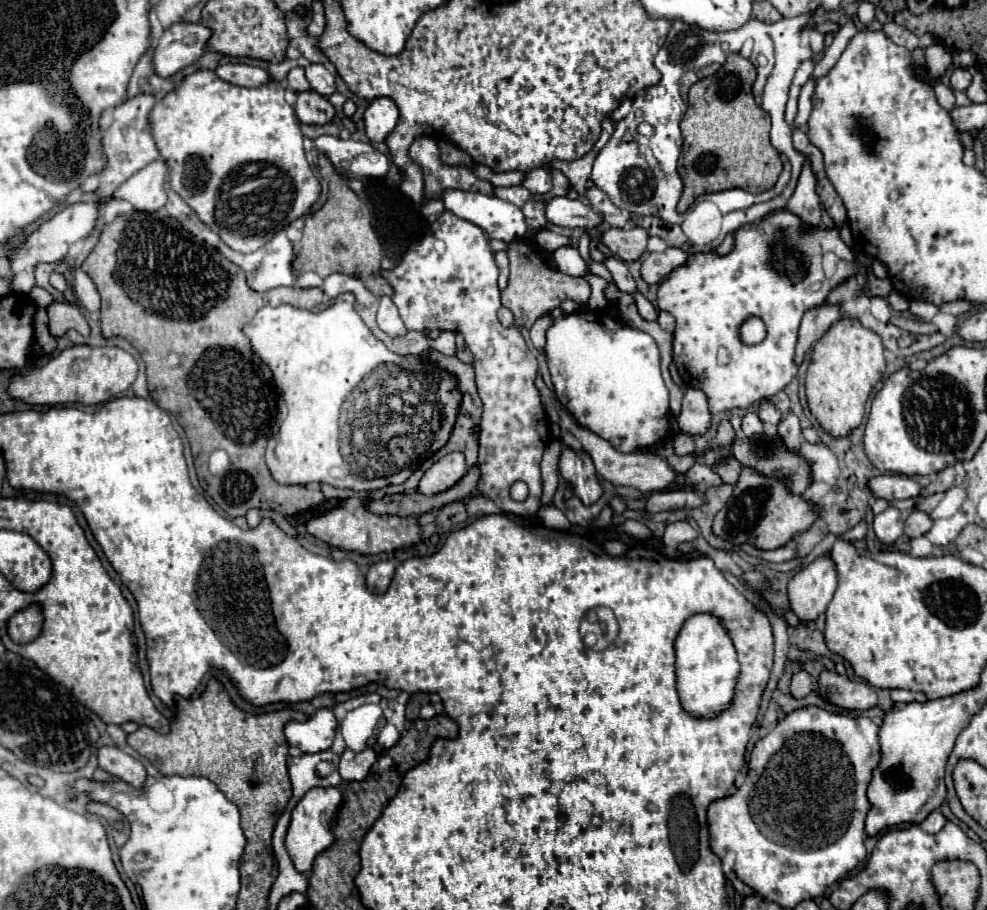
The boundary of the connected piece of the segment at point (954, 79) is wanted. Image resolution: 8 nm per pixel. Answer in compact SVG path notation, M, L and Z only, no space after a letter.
M959 72L959 74L951 74L951 88L953 90L967 90L971 84L971 74L965 74L965 72Z

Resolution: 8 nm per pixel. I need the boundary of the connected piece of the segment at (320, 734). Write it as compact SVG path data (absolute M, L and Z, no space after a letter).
M329 708L317 710L305 722L287 722L285 724L285 738L289 744L301 746L303 752L323 752L333 744L337 730L337 720Z

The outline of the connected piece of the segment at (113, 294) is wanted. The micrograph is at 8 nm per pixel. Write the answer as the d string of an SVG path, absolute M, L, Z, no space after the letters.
M131 212L131 214L125 214L125 216L117 216L111 224L103 226L101 234L99 234L99 242L97 246L91 250L91 254L85 258L85 262L81 264L81 270L85 270L85 274L95 282L95 286L99 288L101 292L101 330L103 330L103 336L109 338L109 336L123 336L127 338L135 350L141 354L141 358L145 360L145 366L147 366L147 386L149 386L149 394L151 394L151 400L157 402L159 408L171 412L177 416L179 424L183 426L191 446L193 446L193 456L201 458L205 452L211 452L215 448L223 448L225 452L231 452L229 456L233 458L233 468L227 470L225 476L213 476L209 474L207 470L199 472L199 480L201 480L201 486L203 490L217 502L217 506L227 512L231 518L237 518L237 516L245 516L245 512L249 508L263 508L263 510L277 510L281 514L295 514L295 512L301 512L301 510L307 510L307 508L313 508L317 506L321 500L323 500L323 494L321 492L315 492L311 488L305 488L305 486L281 486L277 484L267 466L265 466L265 460L263 460L263 454L265 454L265 446L267 446L267 440L273 432L273 426L275 426L275 414L277 414L277 398L279 398L279 392L273 384L273 374L269 370L269 366L265 366L261 362L261 358L253 352L251 348L251 342L247 338L247 334L243 332L245 324L255 316L255 312L265 306L265 304L271 304L271 306L279 306L279 304L289 304L289 306L297 306L297 308L303 308L303 310L313 310L315 306L319 306L323 302L323 290L321 288L273 288L273 290L267 290L267 292L253 292L247 282L245 282L245 272L235 266L233 262L229 262L219 250L215 250L213 246L205 244L205 242L199 242L195 240L189 232L185 232L183 228L179 228L169 216L161 216L159 212L153 212L153 214L145 214L145 212Z

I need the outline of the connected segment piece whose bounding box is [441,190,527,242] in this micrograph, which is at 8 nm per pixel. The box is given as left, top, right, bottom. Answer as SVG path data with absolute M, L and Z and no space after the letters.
M445 190L441 200L443 200L445 208L451 210L453 214L457 214L459 218L481 226L489 234L489 238L497 238L497 240L503 240L503 242L515 242L515 240L521 240L525 236L525 232L527 232L525 216L523 216L521 208L511 204L511 202L501 200L497 196L479 194L479 192L467 192L467 190Z

